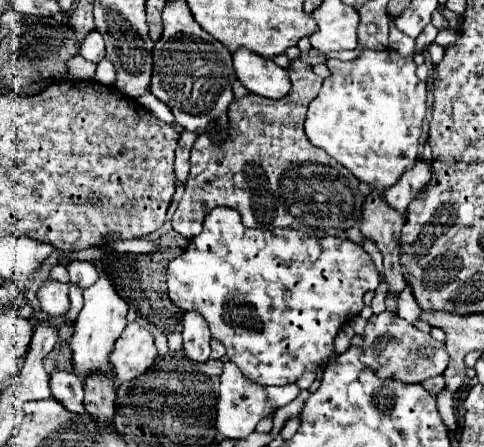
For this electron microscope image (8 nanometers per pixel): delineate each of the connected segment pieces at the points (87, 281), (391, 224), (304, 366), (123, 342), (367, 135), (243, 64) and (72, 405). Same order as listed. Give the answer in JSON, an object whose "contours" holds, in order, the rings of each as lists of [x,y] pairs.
{"contours":[[[[70,261],[68,263],[68,271],[70,271],[70,281],[78,283],[80,287],[90,287],[96,281],[96,267],[88,261]]],[[[370,193],[366,197],[360,231],[364,237],[370,237],[378,243],[378,249],[384,255],[384,277],[388,281],[388,289],[396,293],[400,293],[406,285],[400,263],[400,231],[404,221],[404,215],[390,207],[382,195]]],[[[216,207],[214,211],[210,211],[204,219],[204,229],[200,235],[192,237],[188,247],[168,263],[168,295],[172,299],[174,305],[178,305],[182,311],[188,309],[196,309],[210,327],[210,333],[214,339],[218,339],[224,347],[226,347],[226,355],[232,363],[236,363],[240,367],[240,371],[246,375],[246,379],[252,379],[254,383],[260,385],[286,385],[286,383],[296,383],[304,373],[316,373],[322,359],[326,359],[328,355],[334,353],[334,337],[340,331],[342,325],[346,325],[348,321],[352,321],[364,307],[364,293],[366,291],[374,291],[380,283],[378,271],[372,263],[372,257],[362,249],[362,245],[350,241],[350,239],[340,239],[340,237],[312,237],[312,235],[304,235],[300,231],[294,229],[248,229],[242,225],[240,213],[236,209],[228,209],[228,207]]],[[[132,321],[116,339],[110,353],[110,363],[114,365],[114,373],[120,381],[132,381],[154,363],[156,355],[158,353],[150,331]]],[[[364,49],[352,61],[328,59],[330,77],[324,79],[320,95],[310,103],[306,115],[308,139],[344,165],[356,179],[372,185],[374,189],[392,187],[400,175],[418,161],[418,139],[426,117],[426,85],[416,77],[416,63],[412,57],[402,57],[398,51]]],[[[244,47],[232,53],[232,59],[240,83],[250,93],[270,99],[282,99],[284,95],[288,95],[290,91],[288,73],[282,67],[278,67],[274,61],[256,55],[254,51],[248,51]]],[[[56,367],[50,373],[50,389],[52,389],[52,397],[56,397],[60,403],[64,403],[64,407],[68,411],[84,413],[84,407],[82,407],[84,389],[82,389],[82,381],[76,373]]]]}

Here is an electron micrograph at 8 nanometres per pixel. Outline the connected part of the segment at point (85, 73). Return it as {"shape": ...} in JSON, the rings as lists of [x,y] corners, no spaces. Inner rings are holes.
{"shape":[[[82,55],[72,57],[68,61],[68,69],[70,69],[72,79],[94,79],[94,75],[96,75],[96,65],[90,61],[84,61]]]}

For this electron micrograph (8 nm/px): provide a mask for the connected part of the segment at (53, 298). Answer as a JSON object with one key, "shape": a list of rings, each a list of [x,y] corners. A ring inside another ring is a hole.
{"shape":[[[46,279],[38,293],[36,293],[38,301],[40,301],[40,309],[48,315],[56,315],[56,317],[62,317],[68,313],[68,307],[70,307],[70,301],[68,301],[68,285],[66,283],[60,283],[60,281],[54,281],[54,279]]]}

